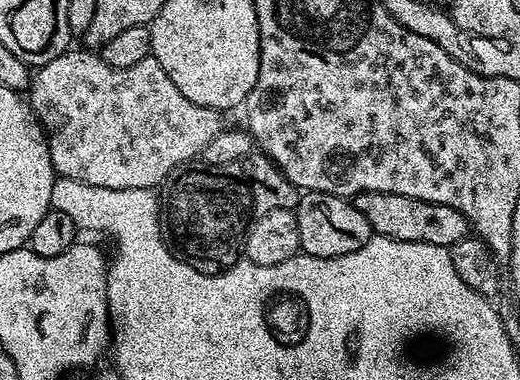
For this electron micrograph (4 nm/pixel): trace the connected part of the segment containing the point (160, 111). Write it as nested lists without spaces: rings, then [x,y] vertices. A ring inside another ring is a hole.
[[[69,47],[65,53],[58,55],[58,59],[50,59],[50,63],[39,66],[31,74],[30,84],[26,90],[26,100],[31,105],[37,121],[44,129],[45,137],[48,138],[52,168],[59,176],[74,179],[80,185],[90,183],[94,187],[110,187],[111,189],[155,190],[157,187],[163,186],[170,171],[174,171],[174,167],[195,162],[199,158],[200,152],[206,147],[206,143],[210,143],[210,139],[214,139],[214,135],[218,135],[218,131],[222,127],[221,110],[202,107],[198,103],[190,103],[190,99],[186,99],[186,95],[182,95],[182,91],[178,91],[178,87],[174,87],[170,75],[166,75],[166,71],[162,71],[156,57],[150,55],[146,59],[142,59],[142,63],[134,63],[134,67],[119,69],[118,67],[110,67],[110,63],[106,63],[99,52],[89,51],[84,47],[76,48]]]

